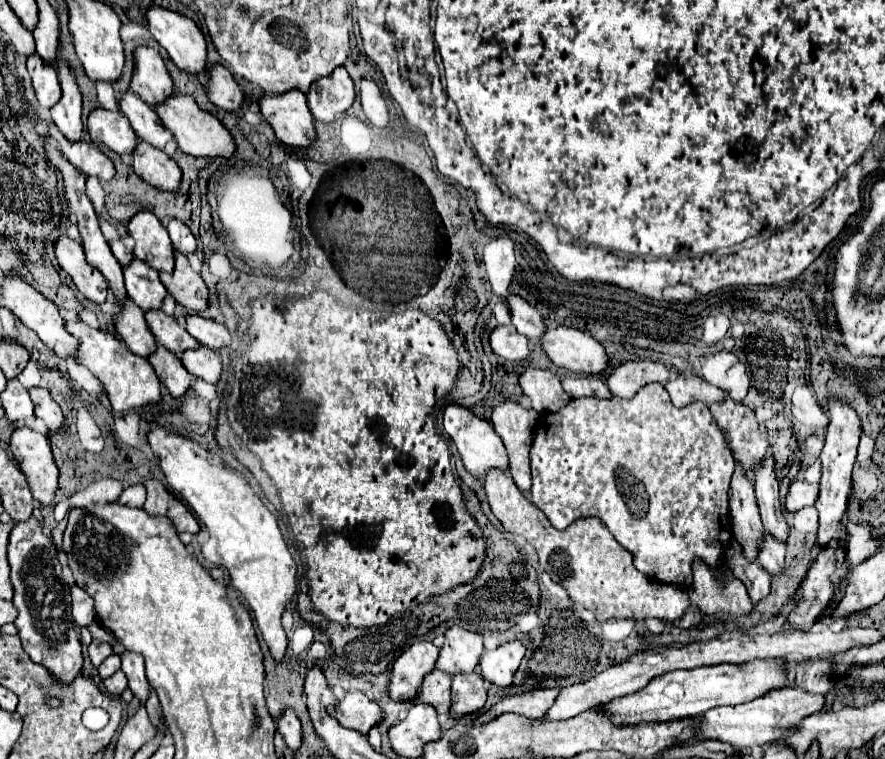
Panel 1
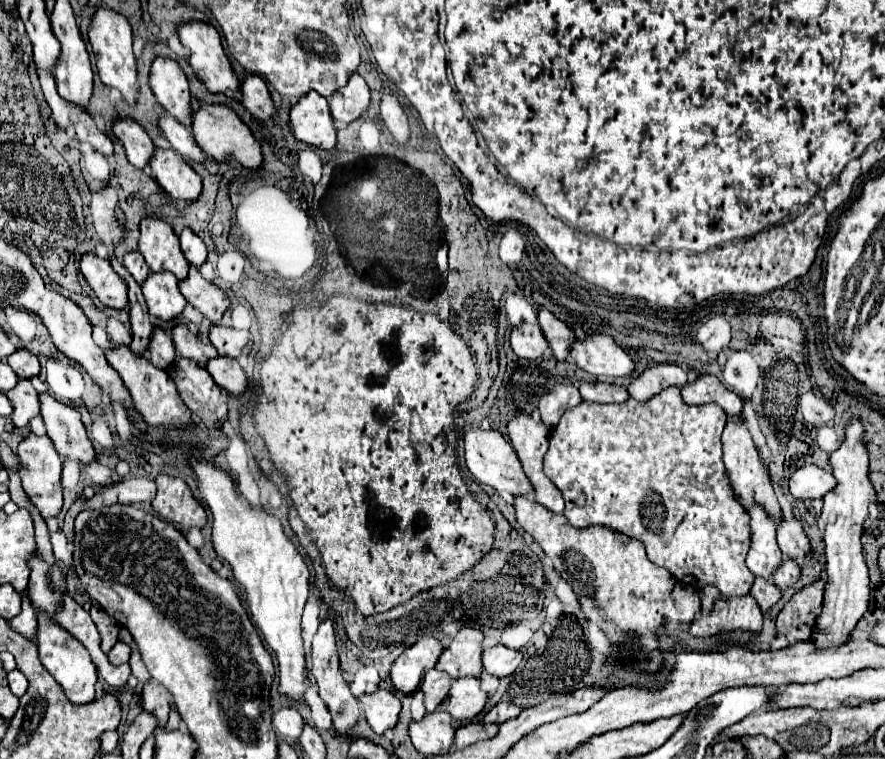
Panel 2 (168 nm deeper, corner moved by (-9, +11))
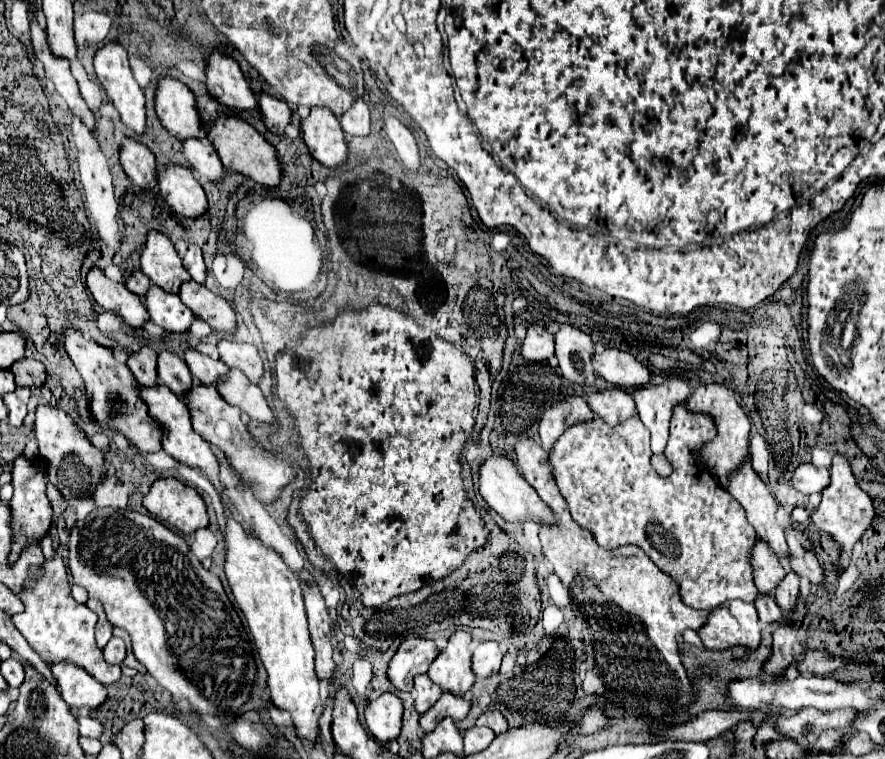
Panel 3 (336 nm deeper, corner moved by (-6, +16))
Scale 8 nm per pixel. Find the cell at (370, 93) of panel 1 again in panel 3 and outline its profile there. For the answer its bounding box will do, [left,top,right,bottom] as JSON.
[385,116,421,174]

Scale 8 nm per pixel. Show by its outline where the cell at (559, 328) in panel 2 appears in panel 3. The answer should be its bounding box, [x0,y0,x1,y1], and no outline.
[555,324,597,386]

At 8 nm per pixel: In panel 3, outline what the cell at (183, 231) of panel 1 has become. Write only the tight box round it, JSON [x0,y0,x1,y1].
[183,246,207,284]

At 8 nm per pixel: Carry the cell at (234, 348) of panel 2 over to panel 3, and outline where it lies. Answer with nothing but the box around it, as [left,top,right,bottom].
[219,340,263,384]

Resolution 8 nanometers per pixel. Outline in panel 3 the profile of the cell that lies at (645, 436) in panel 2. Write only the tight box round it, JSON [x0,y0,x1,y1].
[549,406,757,612]

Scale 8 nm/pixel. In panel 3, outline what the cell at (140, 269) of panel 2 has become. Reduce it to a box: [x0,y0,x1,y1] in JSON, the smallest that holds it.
[125,270,151,296]

